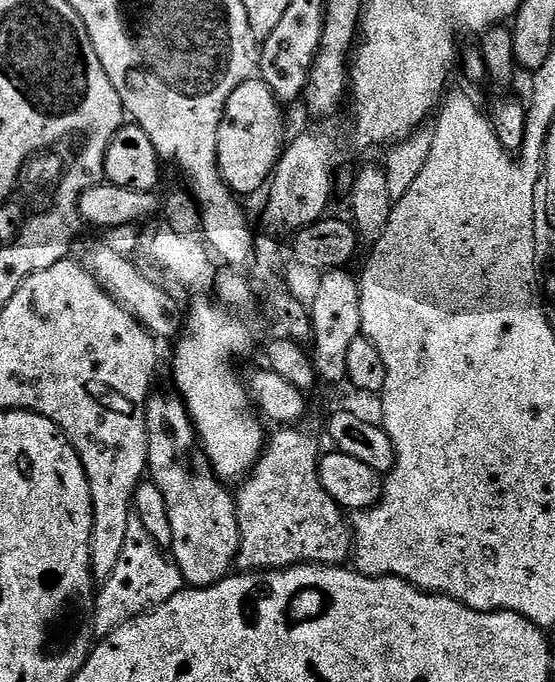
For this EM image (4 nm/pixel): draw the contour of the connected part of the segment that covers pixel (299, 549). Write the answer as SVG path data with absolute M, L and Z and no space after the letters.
M307 417L299 425L284 426L265 441L263 452L256 459L252 471L239 485L240 493L235 493L236 517L240 531L240 549L236 564L246 572L275 572L277 568L292 568L296 564L349 563L354 552L354 537L345 509L326 494L320 481L320 458L322 447L318 438L318 422Z

